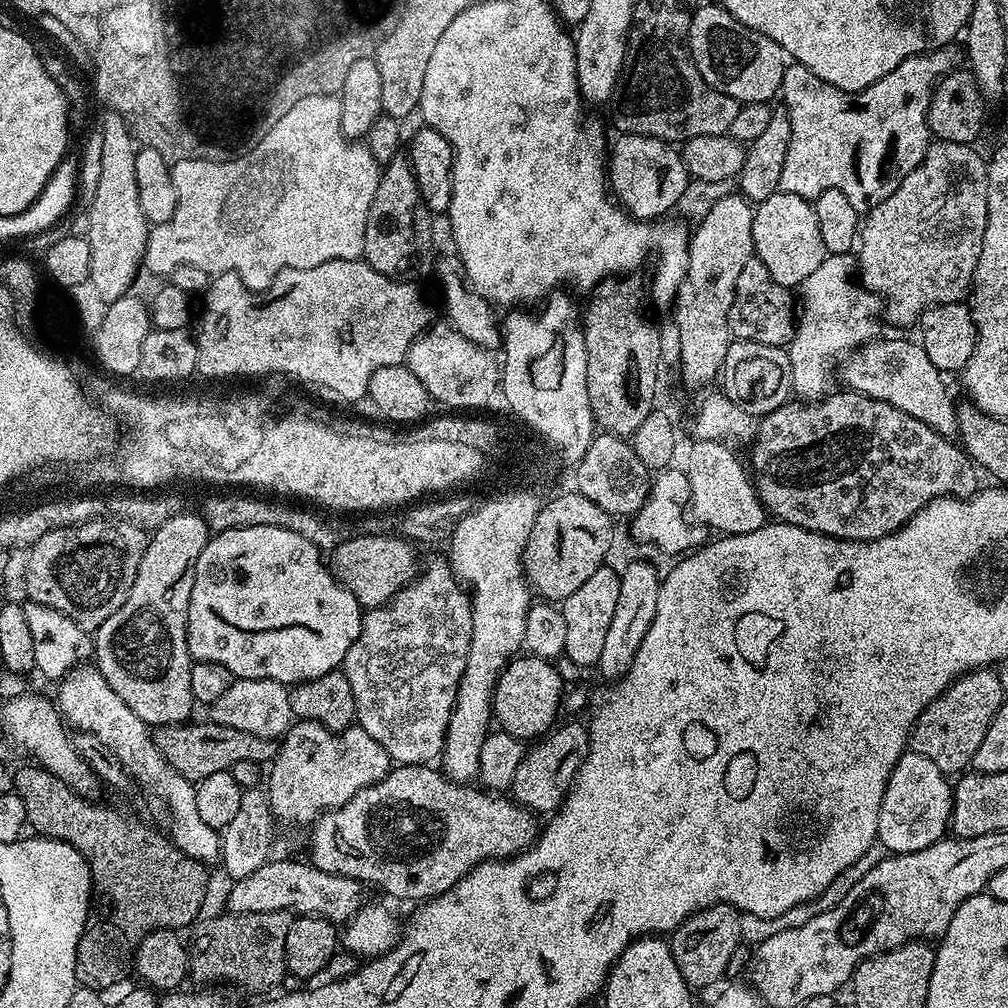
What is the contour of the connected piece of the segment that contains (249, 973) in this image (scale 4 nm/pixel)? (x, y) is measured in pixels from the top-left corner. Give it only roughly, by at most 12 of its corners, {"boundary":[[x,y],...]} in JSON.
{"boundary":[[290,912],[212,916],[191,979],[268,994],[286,976]]}

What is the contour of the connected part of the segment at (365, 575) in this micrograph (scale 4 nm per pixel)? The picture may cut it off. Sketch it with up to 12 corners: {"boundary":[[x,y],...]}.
{"boundary":[[349,535],[330,571],[361,609],[381,608],[418,575],[415,547]]}

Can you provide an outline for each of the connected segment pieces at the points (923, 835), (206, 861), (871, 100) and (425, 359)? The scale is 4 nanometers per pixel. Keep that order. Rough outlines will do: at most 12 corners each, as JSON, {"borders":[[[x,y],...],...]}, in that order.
{"borders":[[[905,751],[878,814],[877,841],[916,853],[943,839],[953,785]],[[92,662],[54,695],[76,732],[94,734],[157,796],[166,835],[205,866],[221,833],[198,815],[196,784],[158,754],[149,725]],[[955,43],[861,92],[792,62],[780,191],[871,212],[924,161]],[[447,322],[410,346],[406,367],[448,410],[497,395],[491,351]]]}

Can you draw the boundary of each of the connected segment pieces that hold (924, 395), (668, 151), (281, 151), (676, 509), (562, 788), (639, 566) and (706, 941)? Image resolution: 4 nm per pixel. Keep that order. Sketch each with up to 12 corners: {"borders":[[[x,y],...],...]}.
{"borders":[[[877,338],[838,376],[949,438],[960,431],[945,373],[915,339]],[[667,140],[611,141],[611,195],[635,220],[667,217],[690,179]],[[336,96],[251,152],[171,165],[145,269],[236,272],[364,255],[382,166]],[[683,467],[655,473],[633,538],[664,552],[701,547]],[[564,724],[525,751],[511,799],[559,809],[588,753],[588,729]],[[644,562],[621,571],[617,609],[597,664],[621,679],[658,608]],[[729,904],[696,912],[670,947],[689,989],[708,988],[740,944]]]}

